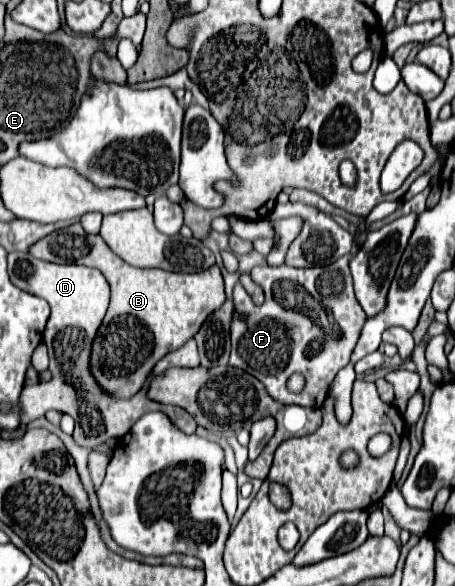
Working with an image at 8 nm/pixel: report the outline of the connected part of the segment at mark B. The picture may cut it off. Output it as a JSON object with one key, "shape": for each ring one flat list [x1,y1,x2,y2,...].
{"shape":[[80,223,54,231,30,249,30,255,52,263,72,263,100,269,110,285,110,305,98,327,90,351,90,371,96,385,116,399,128,399,142,389,152,367,168,351,182,347,220,303,224,303,224,281,214,265,200,273,168,273,164,269,138,269,110,251,100,235,86,233]]}

